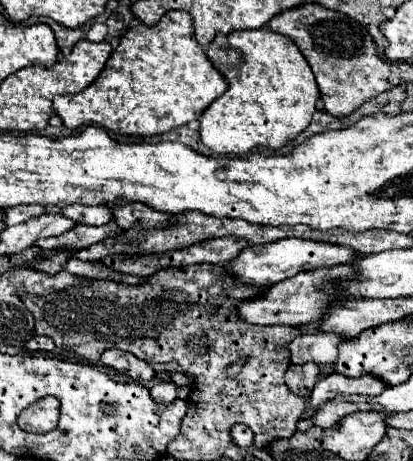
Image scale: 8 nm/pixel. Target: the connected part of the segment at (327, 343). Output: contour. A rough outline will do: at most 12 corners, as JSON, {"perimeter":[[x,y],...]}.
{"perimeter":[[310,333],[290,345],[292,363],[332,365],[336,333]]}

